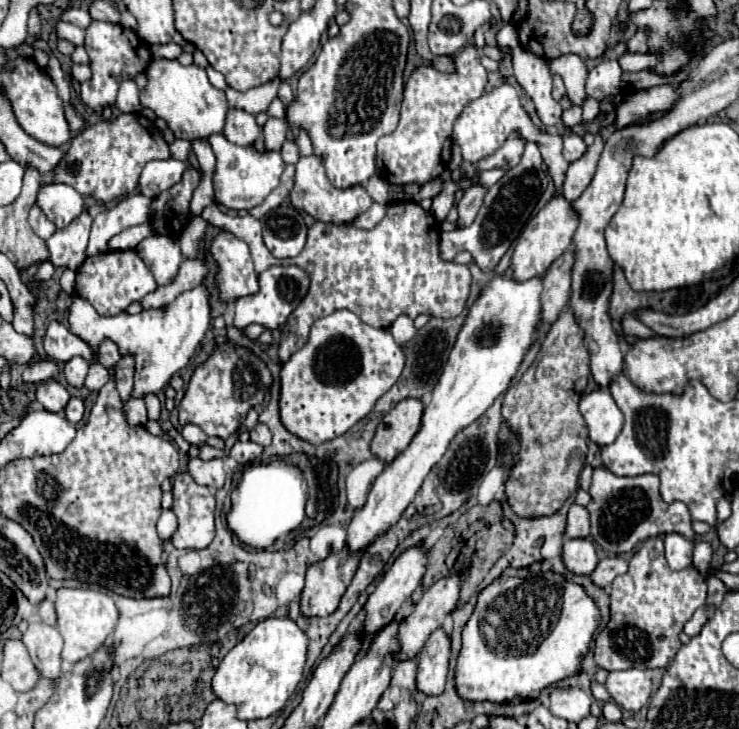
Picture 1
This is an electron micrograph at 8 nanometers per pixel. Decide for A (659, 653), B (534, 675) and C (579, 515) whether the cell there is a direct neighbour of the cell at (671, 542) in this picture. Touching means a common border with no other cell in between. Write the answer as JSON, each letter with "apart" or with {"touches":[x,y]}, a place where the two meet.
{"A":{"touches":[666,559]},"B":"apart","C":"apart"}

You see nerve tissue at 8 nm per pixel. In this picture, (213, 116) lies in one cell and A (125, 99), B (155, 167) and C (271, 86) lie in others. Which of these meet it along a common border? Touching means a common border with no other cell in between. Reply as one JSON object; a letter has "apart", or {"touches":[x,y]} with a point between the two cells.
{"A":{"touches":[139,99]},"B":"apart","C":{"touches":[226,99]}}

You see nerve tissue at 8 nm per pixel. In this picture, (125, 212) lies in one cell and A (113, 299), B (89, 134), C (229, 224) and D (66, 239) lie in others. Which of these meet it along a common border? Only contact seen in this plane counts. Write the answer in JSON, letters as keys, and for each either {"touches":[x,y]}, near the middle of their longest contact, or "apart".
{"A":{"touches":[98,253]},"B":{"touches":[128,195]},"C":"apart","D":{"touches":[88,238]}}

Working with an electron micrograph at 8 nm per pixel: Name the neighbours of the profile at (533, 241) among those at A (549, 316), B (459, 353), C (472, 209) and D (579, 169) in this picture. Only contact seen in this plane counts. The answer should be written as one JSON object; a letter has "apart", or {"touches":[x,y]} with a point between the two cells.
{"A":{"touches":[555,260]},"B":{"touches":[523,280]},"C":"apart","D":{"touches":[565,198]}}

